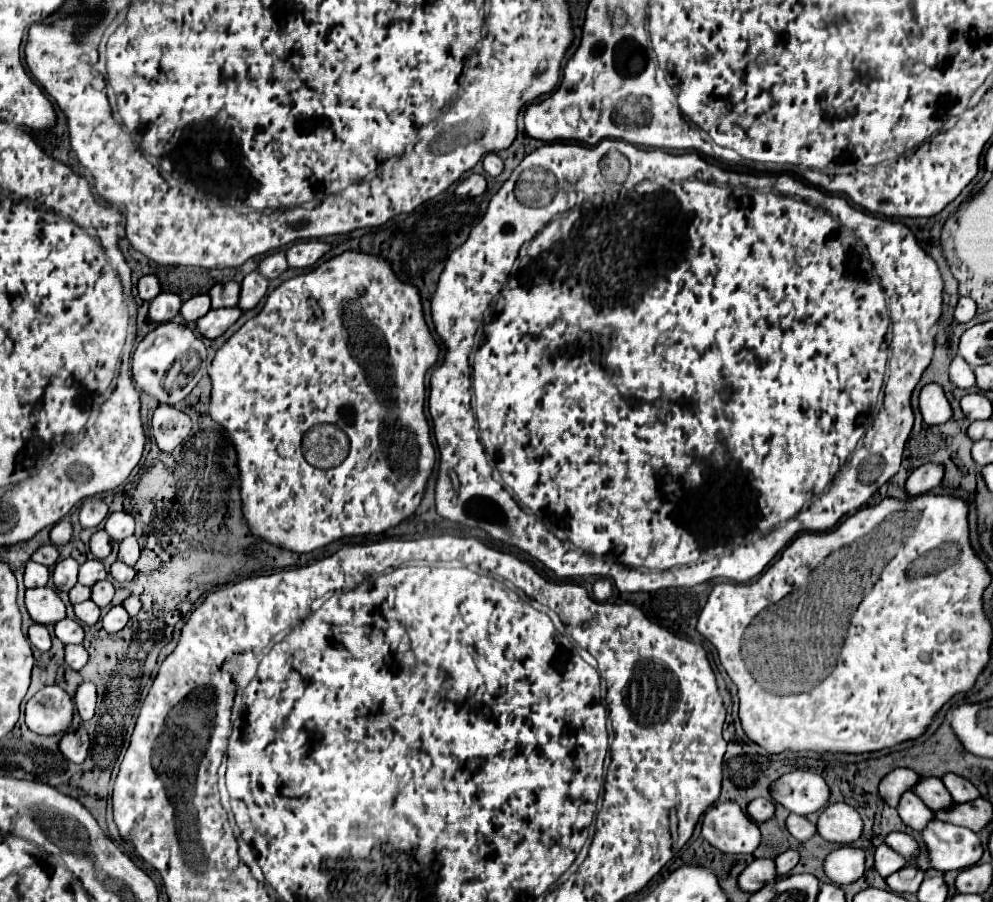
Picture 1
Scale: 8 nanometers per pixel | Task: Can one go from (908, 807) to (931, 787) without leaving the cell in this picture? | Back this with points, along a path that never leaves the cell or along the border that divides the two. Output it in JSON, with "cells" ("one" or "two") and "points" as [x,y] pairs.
{"cells":"two","points":[[914,790],[914,792],[923,800],[923,803],[926,803],[927,807],[929,807],[931,811],[935,812]]}

